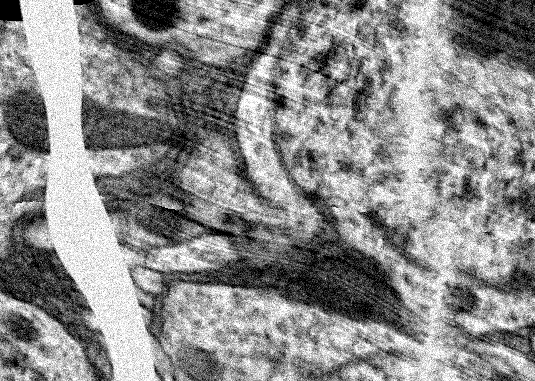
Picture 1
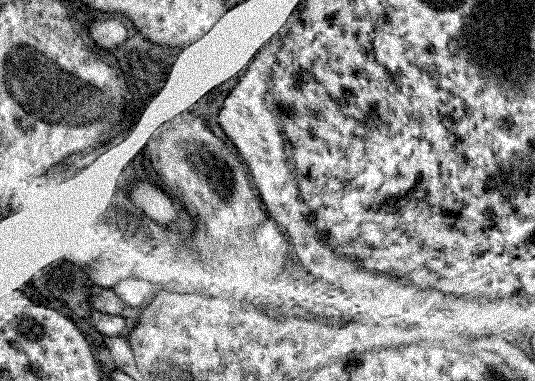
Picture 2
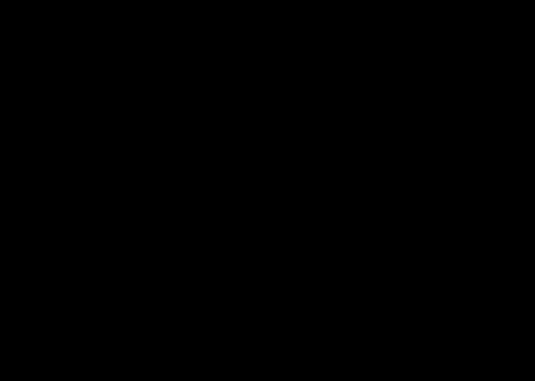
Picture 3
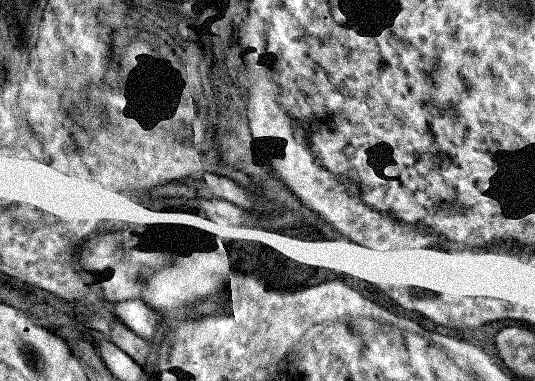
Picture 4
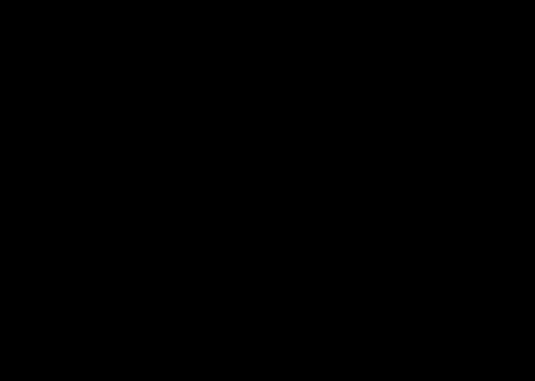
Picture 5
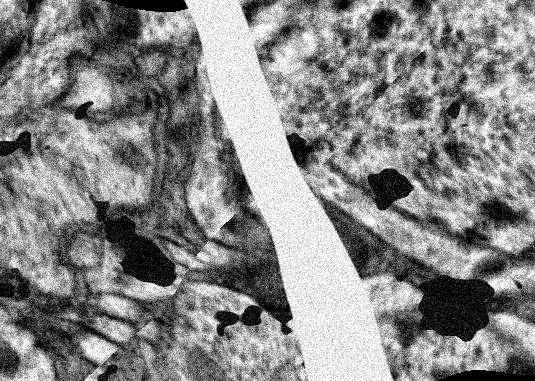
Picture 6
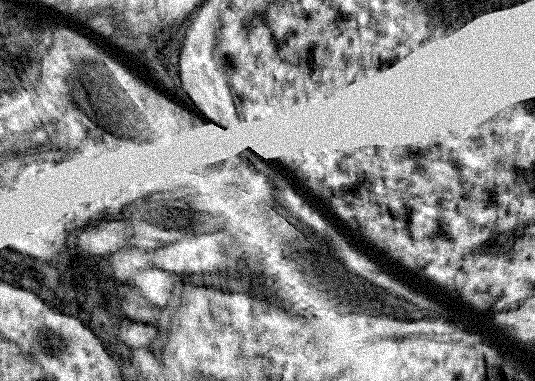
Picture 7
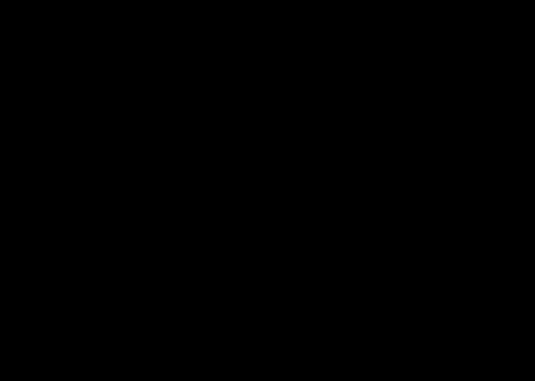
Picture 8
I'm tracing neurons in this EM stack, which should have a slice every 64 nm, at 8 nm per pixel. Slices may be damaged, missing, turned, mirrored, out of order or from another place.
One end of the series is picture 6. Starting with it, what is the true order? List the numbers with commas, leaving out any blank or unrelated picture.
6, 4, 1, 7, 2

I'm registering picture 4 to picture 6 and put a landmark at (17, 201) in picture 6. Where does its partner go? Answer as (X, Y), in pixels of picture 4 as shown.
(46, 226)

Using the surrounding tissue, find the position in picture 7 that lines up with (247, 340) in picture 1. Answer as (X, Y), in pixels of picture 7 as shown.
(255, 364)

